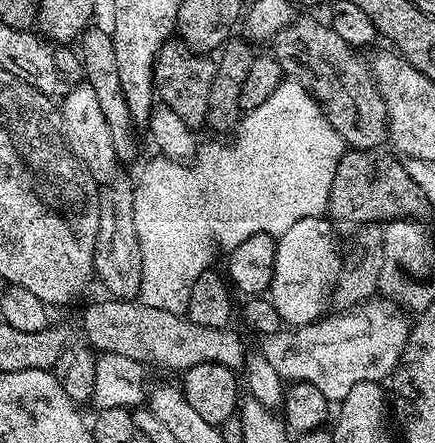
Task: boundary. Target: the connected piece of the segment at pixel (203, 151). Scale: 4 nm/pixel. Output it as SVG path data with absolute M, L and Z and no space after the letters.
M289 77L283 78L282 84L264 101L264 105L256 105L256 109L245 112L238 119L236 130L233 132L234 143L206 143L197 148L192 162L179 161L177 159L167 159L157 157L142 172L139 173L138 179L134 183L134 213L136 215L136 237L140 237L140 261L142 262L142 280L137 298L144 305L152 309L164 309L168 313L185 315L188 309L188 293L192 293L192 285L200 273L204 273L211 266L214 259L214 246L218 242L228 243L231 248L241 245L242 242L248 241L254 234L268 234L273 237L283 235L296 221L304 217L316 217L322 215L330 206L330 193L332 191L332 181L336 177L336 169L343 155L348 148L343 143L340 133L332 129L328 117L322 112L322 107L313 99L304 89L304 85L297 83L295 79Z

